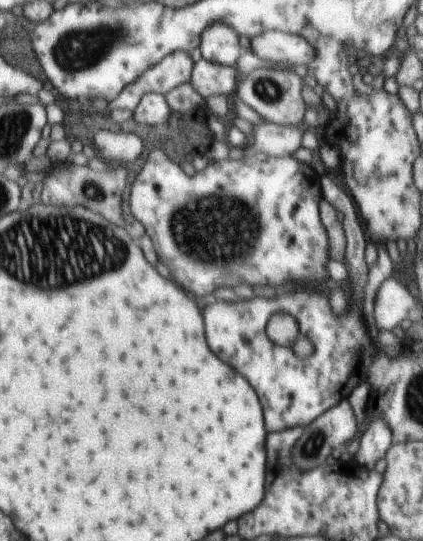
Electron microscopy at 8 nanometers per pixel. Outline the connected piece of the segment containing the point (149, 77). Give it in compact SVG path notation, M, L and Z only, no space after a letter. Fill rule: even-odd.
M175 51L146 70L134 83L127 85L108 109L129 109L134 111L138 102L149 93L165 95L171 89L188 83L193 70L192 58L187 51Z

